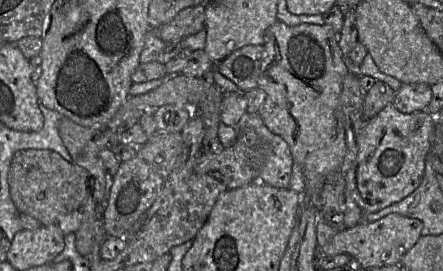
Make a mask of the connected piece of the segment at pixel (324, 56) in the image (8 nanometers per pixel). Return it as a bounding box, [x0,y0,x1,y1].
[257,20,350,210]

